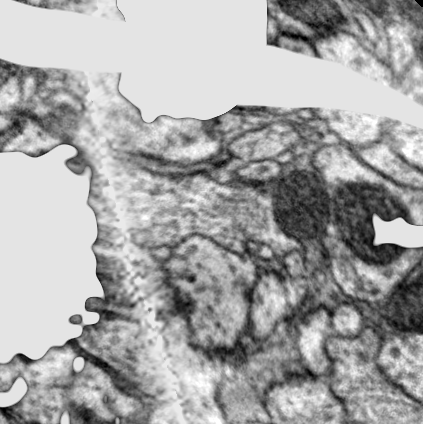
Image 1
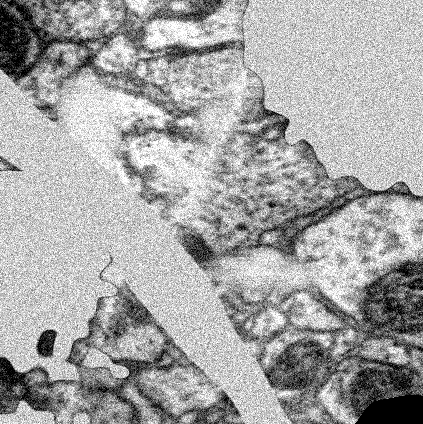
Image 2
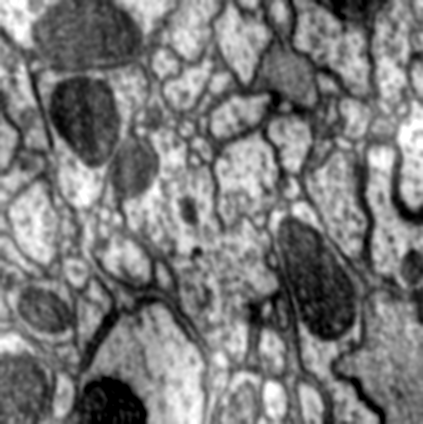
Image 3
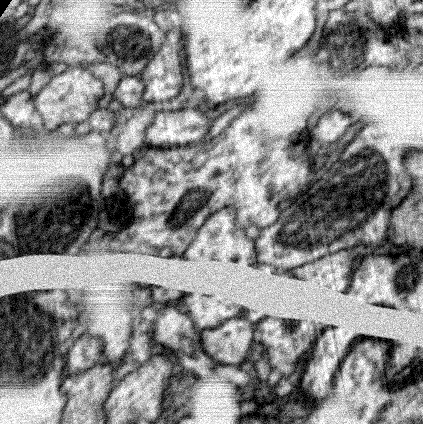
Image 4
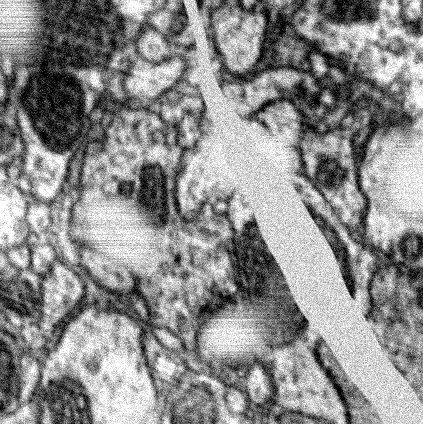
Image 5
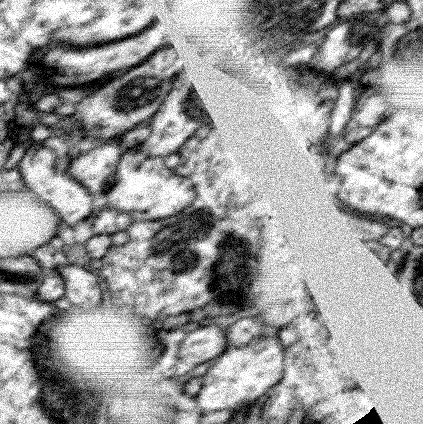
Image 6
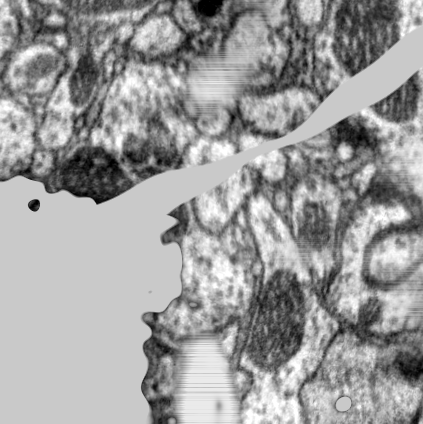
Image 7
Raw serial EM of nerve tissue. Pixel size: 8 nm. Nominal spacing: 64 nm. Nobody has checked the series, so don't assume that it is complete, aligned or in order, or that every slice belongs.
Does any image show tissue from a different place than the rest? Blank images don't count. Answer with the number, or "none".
none

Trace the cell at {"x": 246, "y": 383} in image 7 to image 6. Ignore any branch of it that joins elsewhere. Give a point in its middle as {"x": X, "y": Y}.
{"x": 348, "y": 8}

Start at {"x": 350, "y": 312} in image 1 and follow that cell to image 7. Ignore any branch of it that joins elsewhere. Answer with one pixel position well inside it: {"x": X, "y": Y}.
{"x": 185, "y": 13}

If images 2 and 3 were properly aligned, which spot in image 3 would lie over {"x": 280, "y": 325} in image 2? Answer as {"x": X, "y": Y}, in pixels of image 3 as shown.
{"x": 72, "y": 281}

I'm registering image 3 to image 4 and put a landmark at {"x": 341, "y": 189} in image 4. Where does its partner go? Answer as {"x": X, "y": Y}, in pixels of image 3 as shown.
{"x": 312, "y": 299}

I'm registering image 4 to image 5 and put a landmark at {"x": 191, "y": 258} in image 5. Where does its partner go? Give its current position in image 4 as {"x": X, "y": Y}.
{"x": 257, "y": 176}

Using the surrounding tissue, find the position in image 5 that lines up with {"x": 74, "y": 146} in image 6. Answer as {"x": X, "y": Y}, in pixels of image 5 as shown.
{"x": 305, "y": 119}

